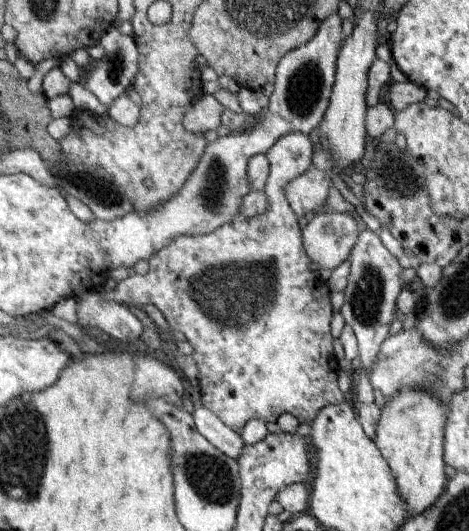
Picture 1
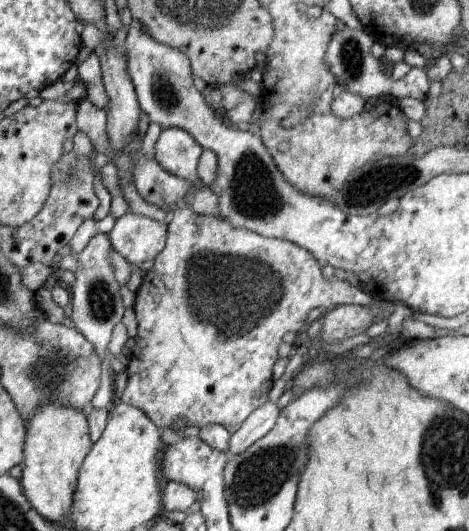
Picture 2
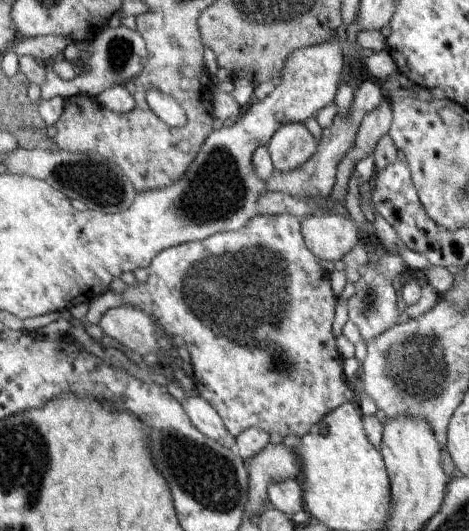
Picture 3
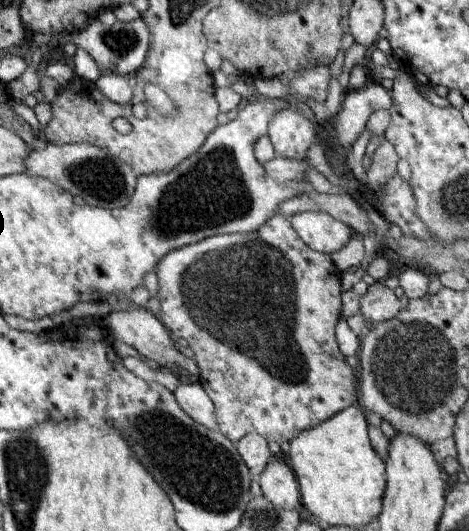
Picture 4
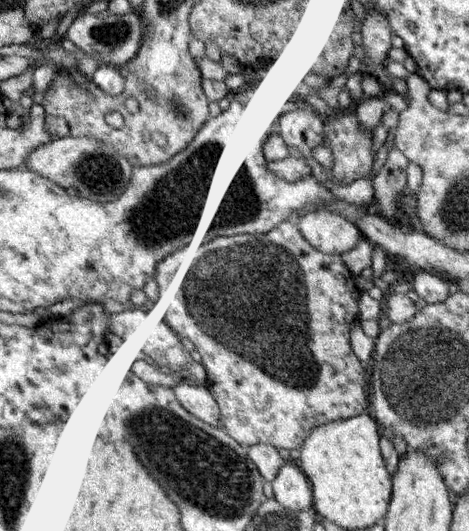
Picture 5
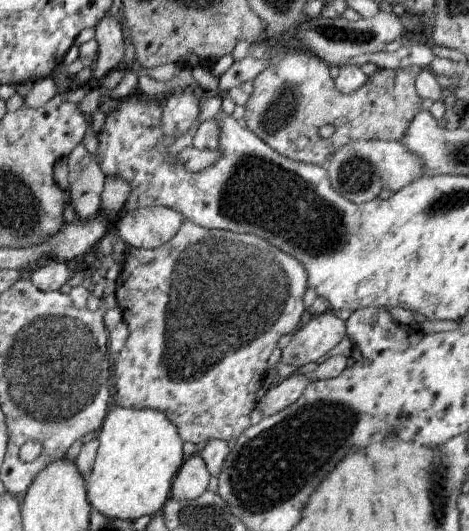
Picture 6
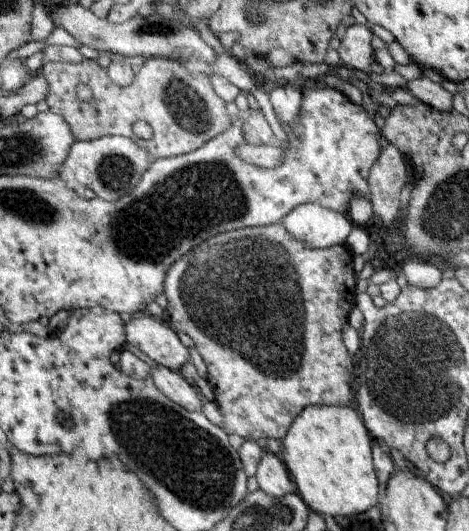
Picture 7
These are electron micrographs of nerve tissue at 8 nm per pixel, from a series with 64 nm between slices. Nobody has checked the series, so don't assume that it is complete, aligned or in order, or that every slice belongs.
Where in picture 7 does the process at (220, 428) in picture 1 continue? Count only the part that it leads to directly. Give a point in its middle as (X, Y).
(172, 384)

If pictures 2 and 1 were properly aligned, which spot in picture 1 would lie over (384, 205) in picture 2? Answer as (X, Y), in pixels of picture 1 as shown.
(84, 205)

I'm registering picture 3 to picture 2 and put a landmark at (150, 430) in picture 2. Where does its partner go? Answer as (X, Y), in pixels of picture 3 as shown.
(318, 430)

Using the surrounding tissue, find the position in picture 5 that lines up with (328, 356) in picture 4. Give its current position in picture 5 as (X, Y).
(338, 361)

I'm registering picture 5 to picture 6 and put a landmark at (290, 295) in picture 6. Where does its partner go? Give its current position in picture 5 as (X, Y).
(181, 297)

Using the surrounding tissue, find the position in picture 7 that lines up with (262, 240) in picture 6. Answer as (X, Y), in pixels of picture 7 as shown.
(206, 240)

